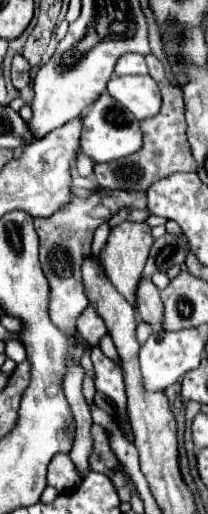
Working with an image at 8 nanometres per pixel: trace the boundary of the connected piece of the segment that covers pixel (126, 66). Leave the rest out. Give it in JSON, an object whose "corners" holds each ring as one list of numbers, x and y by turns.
{"corners":[[123,54,117,64,115,64,115,74,125,76,125,74,147,74,145,58,141,54]]}

